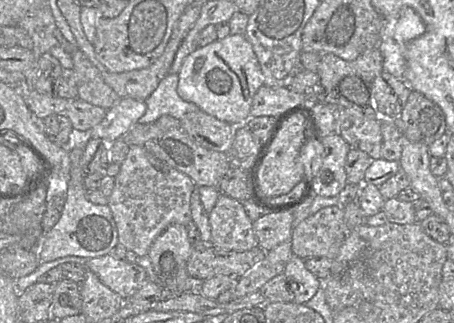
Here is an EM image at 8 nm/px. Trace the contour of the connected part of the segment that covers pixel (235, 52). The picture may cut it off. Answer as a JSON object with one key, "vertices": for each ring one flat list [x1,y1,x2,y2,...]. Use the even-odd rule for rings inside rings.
{"vertices":[[229,34,197,47,184,59,177,74,180,98,233,127,246,125,254,95,264,84,260,64,245,34]]}

